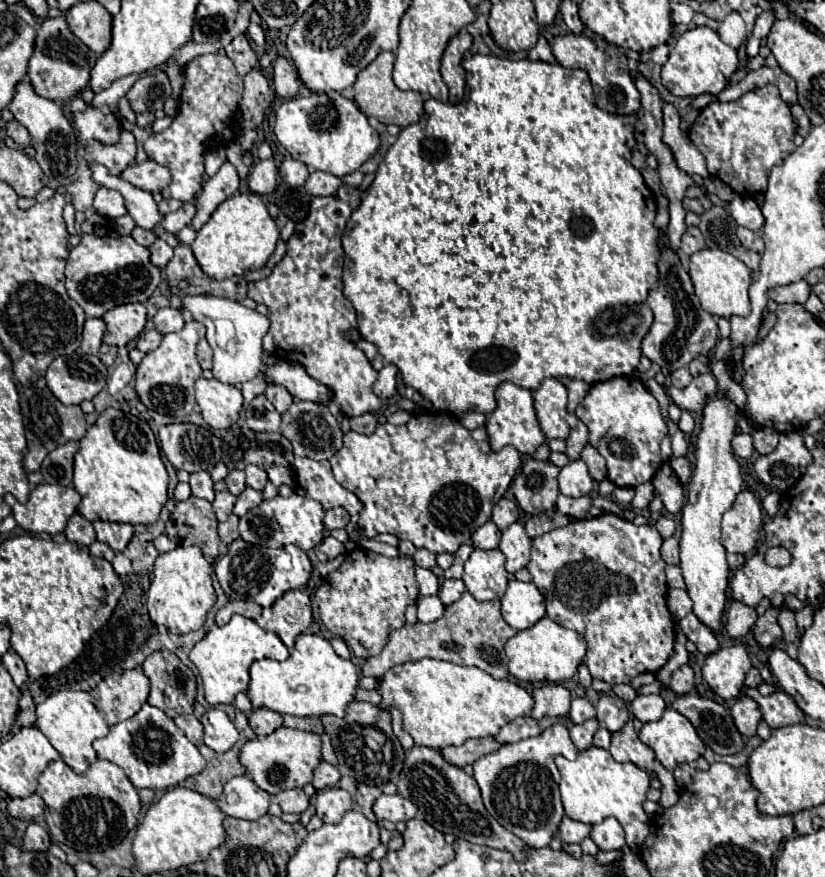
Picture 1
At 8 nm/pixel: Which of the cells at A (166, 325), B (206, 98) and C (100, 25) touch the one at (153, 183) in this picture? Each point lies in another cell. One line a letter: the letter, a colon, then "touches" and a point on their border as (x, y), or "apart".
A: apart
B: touches (164, 166)
C: apart

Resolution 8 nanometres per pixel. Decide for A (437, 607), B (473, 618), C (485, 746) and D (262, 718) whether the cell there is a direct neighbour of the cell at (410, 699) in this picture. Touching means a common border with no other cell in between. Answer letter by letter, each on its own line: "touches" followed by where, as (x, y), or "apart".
A: apart
B: touches (448, 662)
C: touches (466, 740)
D: apart

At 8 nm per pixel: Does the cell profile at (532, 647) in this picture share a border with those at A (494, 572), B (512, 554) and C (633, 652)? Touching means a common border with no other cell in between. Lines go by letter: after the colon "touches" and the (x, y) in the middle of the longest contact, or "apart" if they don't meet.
A: apart
B: apart
C: touches (572, 630)

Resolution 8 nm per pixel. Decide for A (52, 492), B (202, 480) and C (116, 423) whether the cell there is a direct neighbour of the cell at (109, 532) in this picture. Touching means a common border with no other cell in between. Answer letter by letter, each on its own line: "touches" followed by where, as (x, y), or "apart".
A: apart
B: apart
C: touches (113, 521)

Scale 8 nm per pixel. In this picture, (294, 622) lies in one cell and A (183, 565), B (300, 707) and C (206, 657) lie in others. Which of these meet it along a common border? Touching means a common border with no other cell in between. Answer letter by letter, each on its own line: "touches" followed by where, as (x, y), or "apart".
A: apart
B: touches (296, 637)
C: touches (273, 632)

